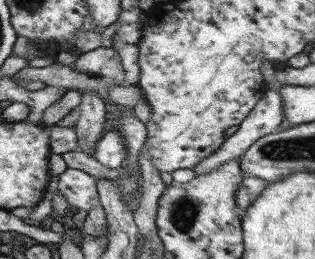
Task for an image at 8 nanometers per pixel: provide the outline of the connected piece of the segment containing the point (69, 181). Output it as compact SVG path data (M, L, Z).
M67 168L56 177L58 191L66 198L71 210L76 214L86 214L101 204L99 200L99 183L94 177L80 169Z

